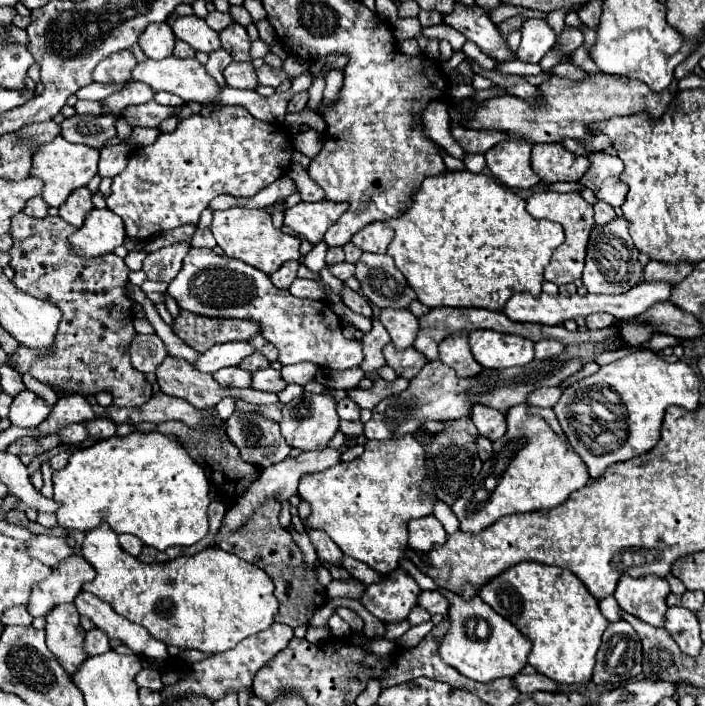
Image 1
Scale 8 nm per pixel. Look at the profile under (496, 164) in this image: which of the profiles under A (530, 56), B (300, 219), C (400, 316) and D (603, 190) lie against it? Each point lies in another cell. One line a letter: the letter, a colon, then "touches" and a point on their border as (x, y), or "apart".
A: apart
B: apart
C: apart
D: apart

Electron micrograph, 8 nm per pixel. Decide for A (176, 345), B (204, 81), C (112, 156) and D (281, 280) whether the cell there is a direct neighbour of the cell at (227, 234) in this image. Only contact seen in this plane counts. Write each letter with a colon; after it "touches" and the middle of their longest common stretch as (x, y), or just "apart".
A: apart
B: apart
C: apart
D: touches (284, 263)

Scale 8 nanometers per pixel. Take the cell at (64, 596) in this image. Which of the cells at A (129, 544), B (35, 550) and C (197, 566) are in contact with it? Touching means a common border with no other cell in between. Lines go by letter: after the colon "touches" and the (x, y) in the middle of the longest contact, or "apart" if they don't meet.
A: apart
B: touches (62, 560)
C: touches (94, 570)

